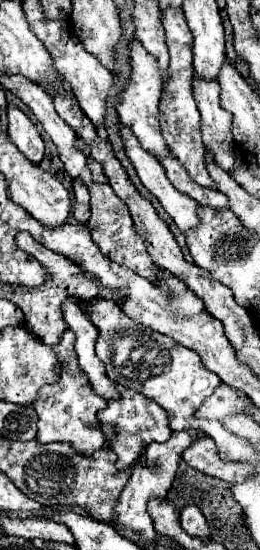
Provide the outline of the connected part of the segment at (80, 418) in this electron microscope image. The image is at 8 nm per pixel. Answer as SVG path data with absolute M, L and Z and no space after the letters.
M65 331L61 343L57 347L53 347L59 361L63 361L61 379L53 385L45 385L43 389L39 389L37 399L33 401L33 409L39 415L37 441L41 445L55 443L55 441L69 441L75 451L83 453L85 457L91 457L95 451L99 451L105 445L105 437L103 437L103 431L99 429L99 421L97 421L97 411L105 409L107 401L103 397L99 397L97 393L93 393L91 385L87 385L87 379L83 377L83 371L77 365L77 357L73 353L73 343L75 343L75 333Z

